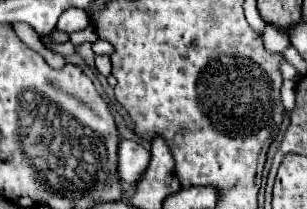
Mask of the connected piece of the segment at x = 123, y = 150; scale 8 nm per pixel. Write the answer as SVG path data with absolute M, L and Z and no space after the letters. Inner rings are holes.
M122 140L118 156L120 156L118 172L120 172L122 180L130 182L130 184L136 184L140 180L140 176L144 174L144 170L148 168L150 152L134 140Z

